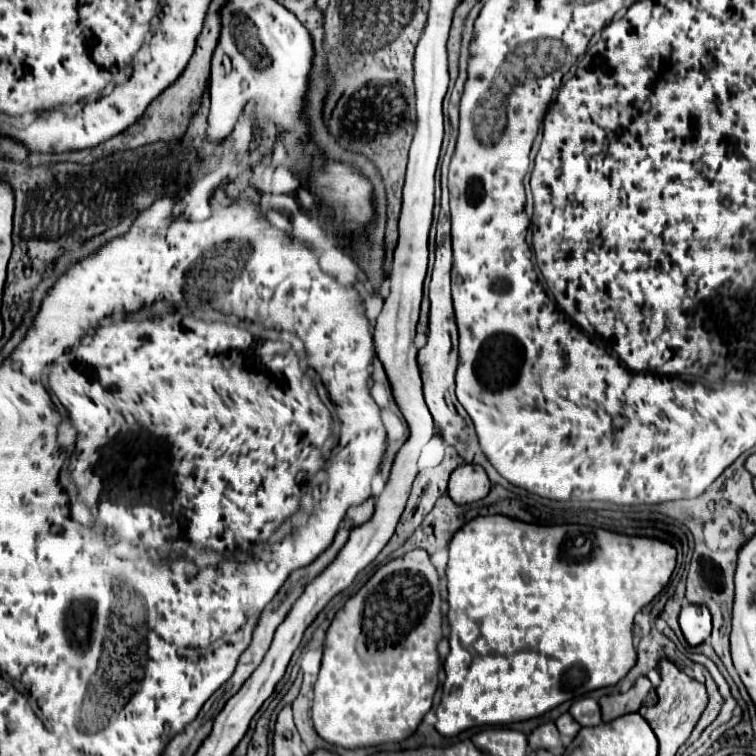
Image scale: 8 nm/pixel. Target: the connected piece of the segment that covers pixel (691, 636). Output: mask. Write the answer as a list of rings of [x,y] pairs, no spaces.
[[[687,605],[679,615],[681,631],[691,647],[701,645],[711,635],[711,613],[701,605]]]

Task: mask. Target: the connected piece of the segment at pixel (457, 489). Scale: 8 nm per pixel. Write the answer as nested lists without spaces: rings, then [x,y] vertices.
[[[461,465],[451,473],[449,479],[449,497],[457,505],[475,503],[483,499],[491,489],[489,477],[481,465]]]

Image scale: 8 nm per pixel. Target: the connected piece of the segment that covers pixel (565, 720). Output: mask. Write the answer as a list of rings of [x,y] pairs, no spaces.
[[[563,713],[555,723],[557,723],[559,733],[567,735],[567,737],[575,737],[577,731],[581,729],[581,725],[577,725],[577,721],[573,721],[573,717],[569,713]]]

